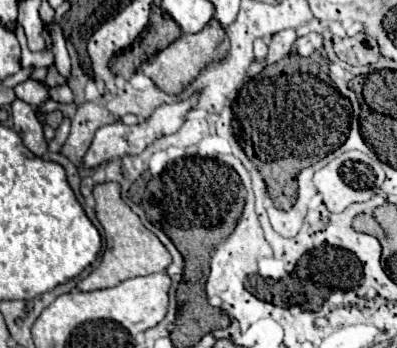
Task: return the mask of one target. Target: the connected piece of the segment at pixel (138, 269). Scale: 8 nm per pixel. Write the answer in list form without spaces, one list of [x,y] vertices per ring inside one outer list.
[[[115,182],[97,184],[93,190],[95,216],[105,230],[105,254],[103,254],[103,260],[99,262],[99,266],[77,284],[77,288],[83,292],[111,288],[123,280],[147,276],[153,272],[165,272],[165,268],[171,264],[171,254],[165,250],[165,246],[159,242],[159,238],[141,224],[139,216],[121,200],[119,190],[121,188]]]

